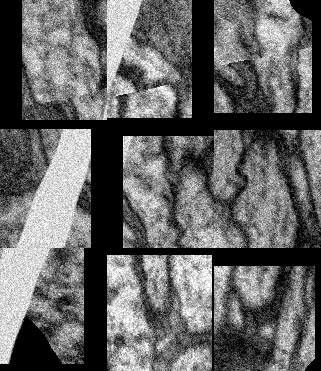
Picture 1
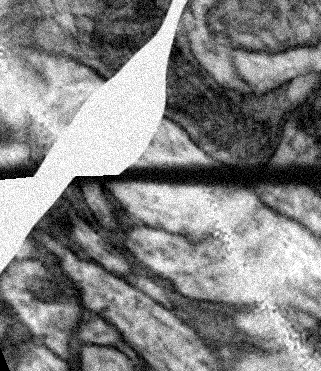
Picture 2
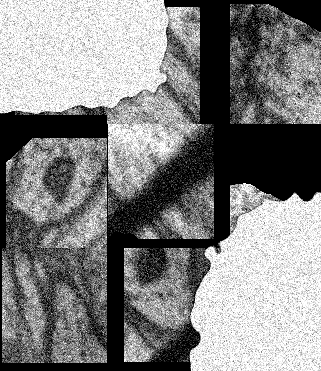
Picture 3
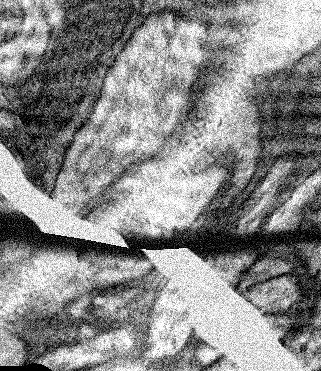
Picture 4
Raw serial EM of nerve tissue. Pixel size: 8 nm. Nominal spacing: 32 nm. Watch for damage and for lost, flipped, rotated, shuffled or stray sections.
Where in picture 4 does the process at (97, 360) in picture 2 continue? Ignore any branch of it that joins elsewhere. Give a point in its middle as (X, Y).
(272, 297)

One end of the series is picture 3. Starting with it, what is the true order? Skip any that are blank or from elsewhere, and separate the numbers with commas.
3, 1, 4, 2

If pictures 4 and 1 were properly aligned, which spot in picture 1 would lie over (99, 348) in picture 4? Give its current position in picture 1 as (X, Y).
(287, 340)

